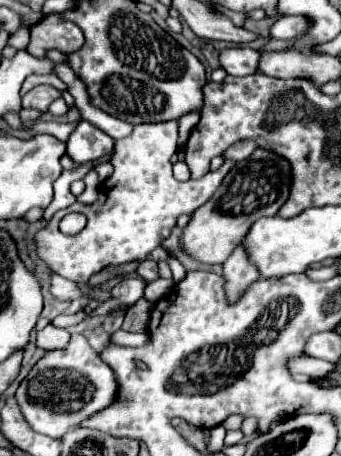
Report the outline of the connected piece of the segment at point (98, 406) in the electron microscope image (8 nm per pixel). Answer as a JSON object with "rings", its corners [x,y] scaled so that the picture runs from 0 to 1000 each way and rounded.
{"rings":[[[211,735],[205,752],[176,765],[176,770],[141,770],[82,818],[82,827],[59,840],[53,857],[47,857],[47,879],[59,884],[59,901],[76,919],[76,928],[88,928],[88,936],[106,950],[176,963],[205,936],[235,932],[246,919],[264,919],[270,910],[282,910],[282,901],[299,901],[305,893],[323,893],[328,884],[340,884],[346,875],[346,853],[352,844],[340,840],[340,822],[328,814],[328,805],[317,805],[293,779],[258,757],[246,735]]]}

